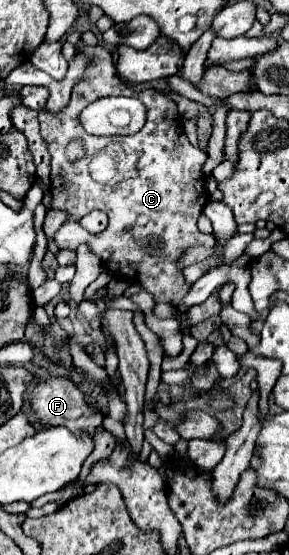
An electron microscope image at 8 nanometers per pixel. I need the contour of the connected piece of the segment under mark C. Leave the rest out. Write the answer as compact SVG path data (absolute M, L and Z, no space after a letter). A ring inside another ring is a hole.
M76 31L68 33L68 43L72 43L76 47L76 51L80 51L80 53L86 55L88 67L86 67L82 79L74 85L70 103L62 111L58 111L58 113L40 111L38 113L38 119L40 119L40 135L46 141L48 153L52 157L52 189L50 189L50 193L52 193L52 209L64 211L68 215L68 221L56 231L54 241L56 241L56 245L60 249L72 249L72 251L78 245L86 243L102 259L102 263L112 273L120 273L120 275L126 275L126 277L134 279L136 283L142 283L142 287L152 293L152 297L154 297L156 303L176 305L188 293L188 289L190 289L190 285L186 285L186 281L184 281L182 267L178 263L182 251L188 249L188 247L192 247L192 245L204 245L206 248L213 248L216 245L216 241L214 241L212 235L204 235L196 227L196 219L202 215L204 203L208 203L208 193L206 193L206 187L204 187L206 177L200 171L202 169L202 163L206 161L206 153L200 151L200 149L196 149L186 139L184 129L182 129L182 123L180 123L178 107L176 107L176 103L170 97L166 97L164 93L156 91L156 89L134 91L134 89L122 85L122 81L116 77L116 65L112 61L110 49L106 49L102 45L96 45L96 47L84 45L82 43L82 37ZM108 95L136 97L136 99L140 99L148 107L148 121L142 127L142 131L138 131L136 135L130 135L130 137L122 137L122 143L126 143L130 149L136 149L136 151L142 153L142 157L138 161L138 175L132 177L132 179L114 181L114 183L112 183L112 179L108 179L110 177L108 171L112 171L112 169L108 169L106 149L102 153L98 153L100 151L100 145L108 145L108 137L94 137L94 135L86 133L84 127L80 125L80 119L78 119L80 113L82 113L82 109L86 105L90 105L92 101L96 101L100 97L108 97ZM68 139L82 139L86 143L86 157L84 159L74 161L74 163L70 163L66 159L66 151L64 149L68 145ZM92 209L100 209L100 211L104 211L110 217L108 229L104 233L100 233L100 235L90 235L80 225L80 219L86 213L90 213Z

